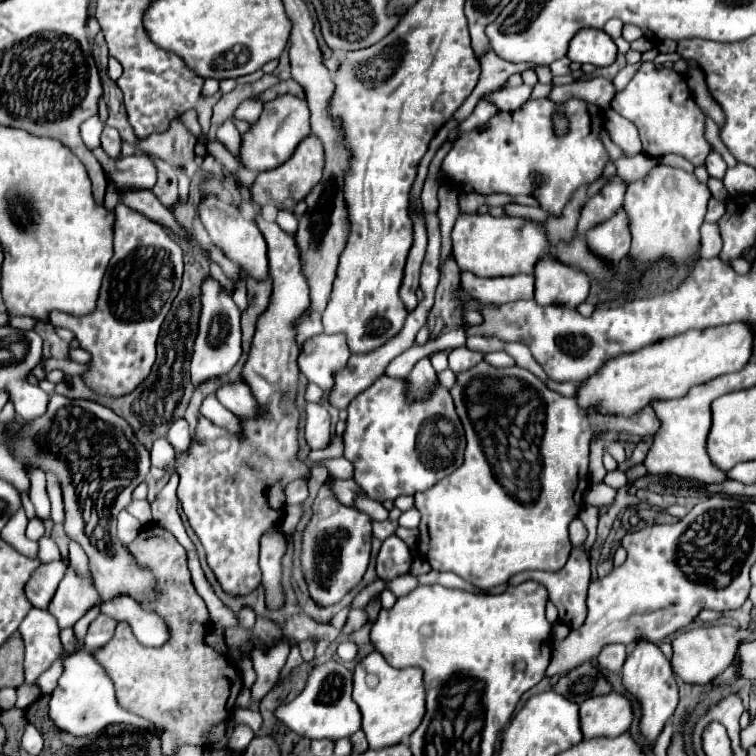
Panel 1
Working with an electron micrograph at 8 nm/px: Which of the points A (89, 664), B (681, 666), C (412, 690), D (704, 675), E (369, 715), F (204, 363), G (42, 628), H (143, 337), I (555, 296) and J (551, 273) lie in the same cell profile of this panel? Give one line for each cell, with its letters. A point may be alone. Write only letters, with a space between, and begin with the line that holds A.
A
B D
C E
F
G
H
I J

